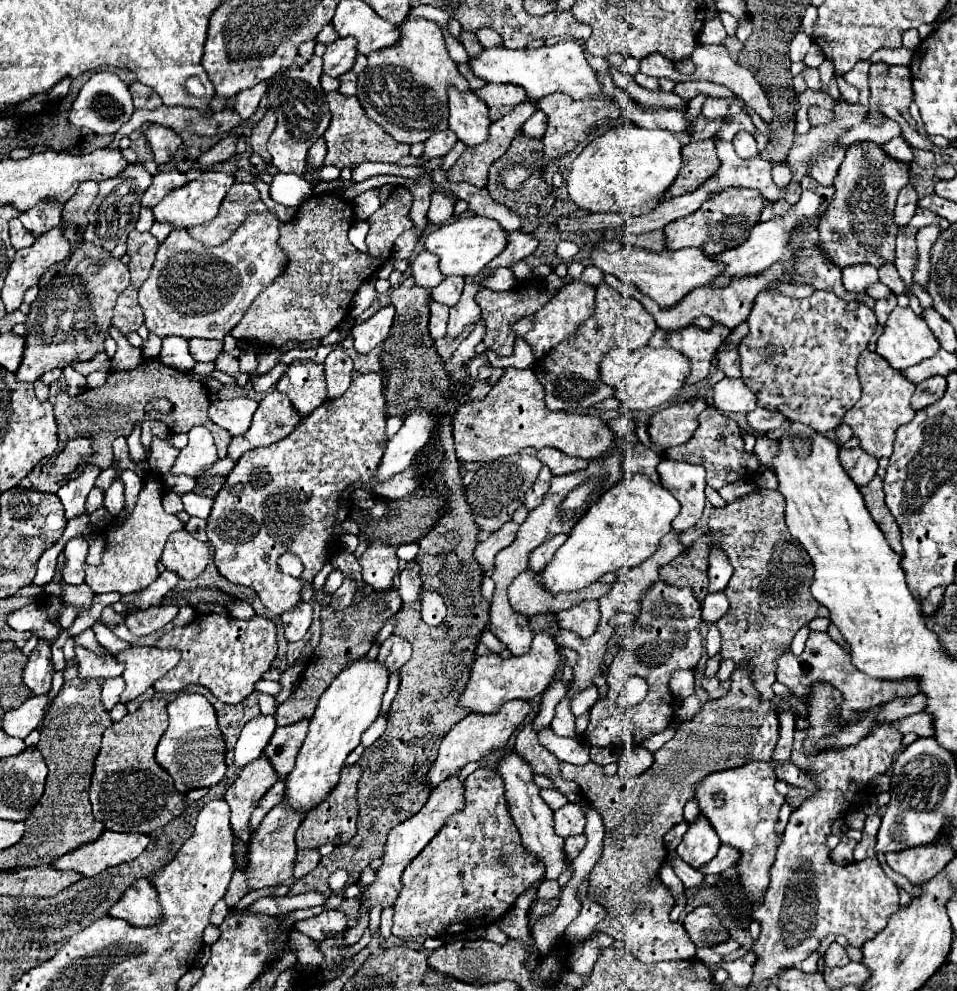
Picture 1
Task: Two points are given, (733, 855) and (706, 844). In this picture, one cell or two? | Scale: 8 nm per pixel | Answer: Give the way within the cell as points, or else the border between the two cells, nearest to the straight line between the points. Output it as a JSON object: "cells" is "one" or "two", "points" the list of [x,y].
{"cells":"two","points":[[699,870],[701,866],[704,866],[706,863],[709,863],[717,855],[718,849],[721,847],[721,844]]}

